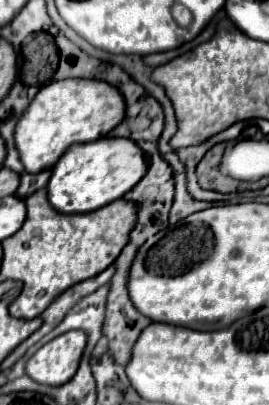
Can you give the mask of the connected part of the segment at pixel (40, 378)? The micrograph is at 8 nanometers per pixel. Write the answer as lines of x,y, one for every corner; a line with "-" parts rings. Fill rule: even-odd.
80,330
66,332
44,344
26,362
26,374
38,384
62,386
76,374
84,346
86,346
84,332

